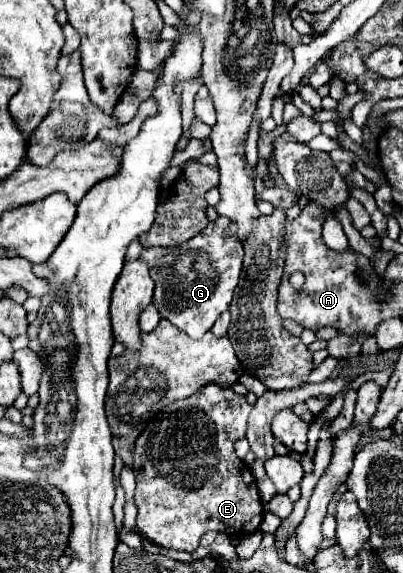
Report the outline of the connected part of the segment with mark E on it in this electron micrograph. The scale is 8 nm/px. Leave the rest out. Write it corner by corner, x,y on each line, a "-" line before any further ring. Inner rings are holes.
204,385
192,397
166,405
156,417
148,421
134,447
134,503
138,507
136,527
142,537
166,549
194,553
198,549
200,537
206,531
234,531
234,537
244,537
260,527
264,509
256,479
252,477
250,467
242,459
238,459
234,451
234,443
246,437
250,409
252,407
246,403
246,397
236,395
234,391
230,391
230,387

